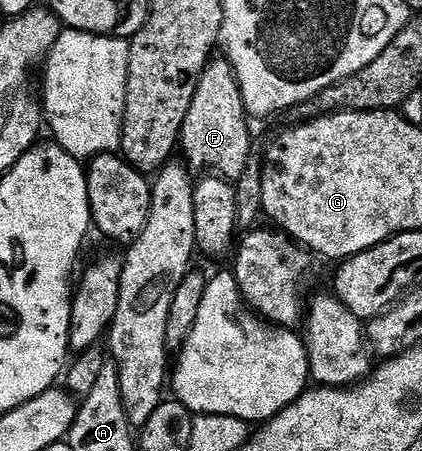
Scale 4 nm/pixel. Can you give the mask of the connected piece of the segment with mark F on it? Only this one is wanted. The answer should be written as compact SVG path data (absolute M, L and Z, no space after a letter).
M225 57L211 58L200 77L200 85L196 85L196 97L192 97L192 105L188 105L188 117L184 117L180 140L181 158L191 172L207 171L237 181L252 157L249 122L251 120L246 113L233 65Z

